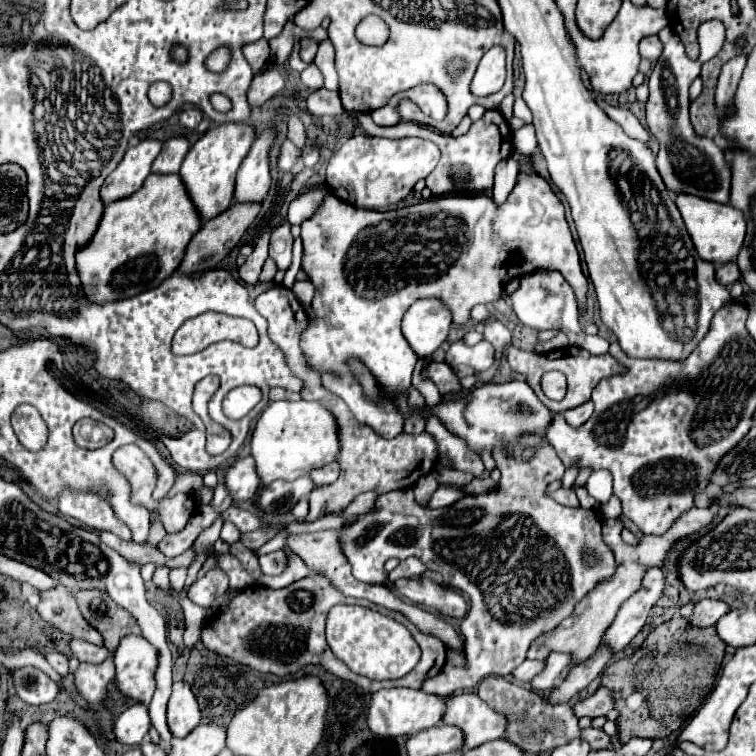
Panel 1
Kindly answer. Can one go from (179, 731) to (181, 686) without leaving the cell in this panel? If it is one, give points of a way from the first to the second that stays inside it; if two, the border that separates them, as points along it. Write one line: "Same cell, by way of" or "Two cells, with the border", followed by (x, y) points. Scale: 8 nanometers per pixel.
Same cell, by way of (187, 709)

